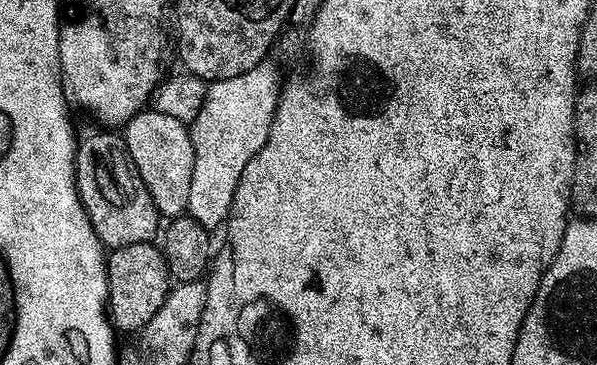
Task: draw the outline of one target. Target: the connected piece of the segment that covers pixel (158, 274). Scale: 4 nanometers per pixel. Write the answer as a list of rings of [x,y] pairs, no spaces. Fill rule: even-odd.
[[[151,242],[114,247],[106,255],[107,264],[107,309],[111,325],[116,331],[134,335],[142,332],[157,316],[161,304],[165,304],[173,282],[167,273],[167,264],[162,249]]]

